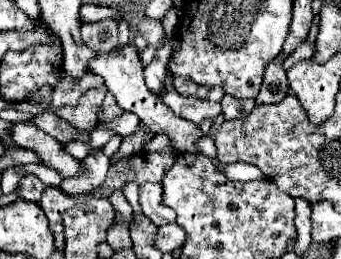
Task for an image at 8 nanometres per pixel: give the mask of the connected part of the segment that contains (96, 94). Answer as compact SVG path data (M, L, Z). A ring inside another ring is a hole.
M101 87L101 89L91 89L91 91L87 91L87 93L81 97L77 109L75 109L75 107L63 107L63 109L59 109L59 111L55 111L55 113L57 113L61 119L69 121L77 131L91 133L93 127L97 125L97 111L99 111L99 107L101 107L101 101L103 101L105 93L107 93L105 87Z

